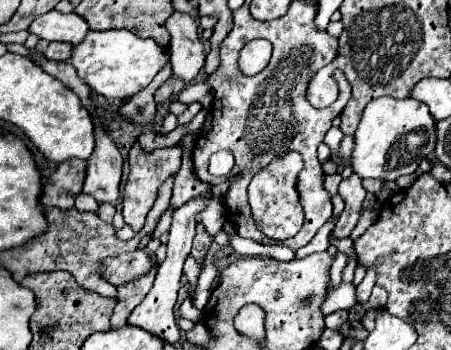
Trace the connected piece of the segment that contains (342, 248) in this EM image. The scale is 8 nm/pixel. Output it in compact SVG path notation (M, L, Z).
M329 235L328 239L331 245L334 245L340 252L347 256L355 252L353 241L350 238L335 239Z

